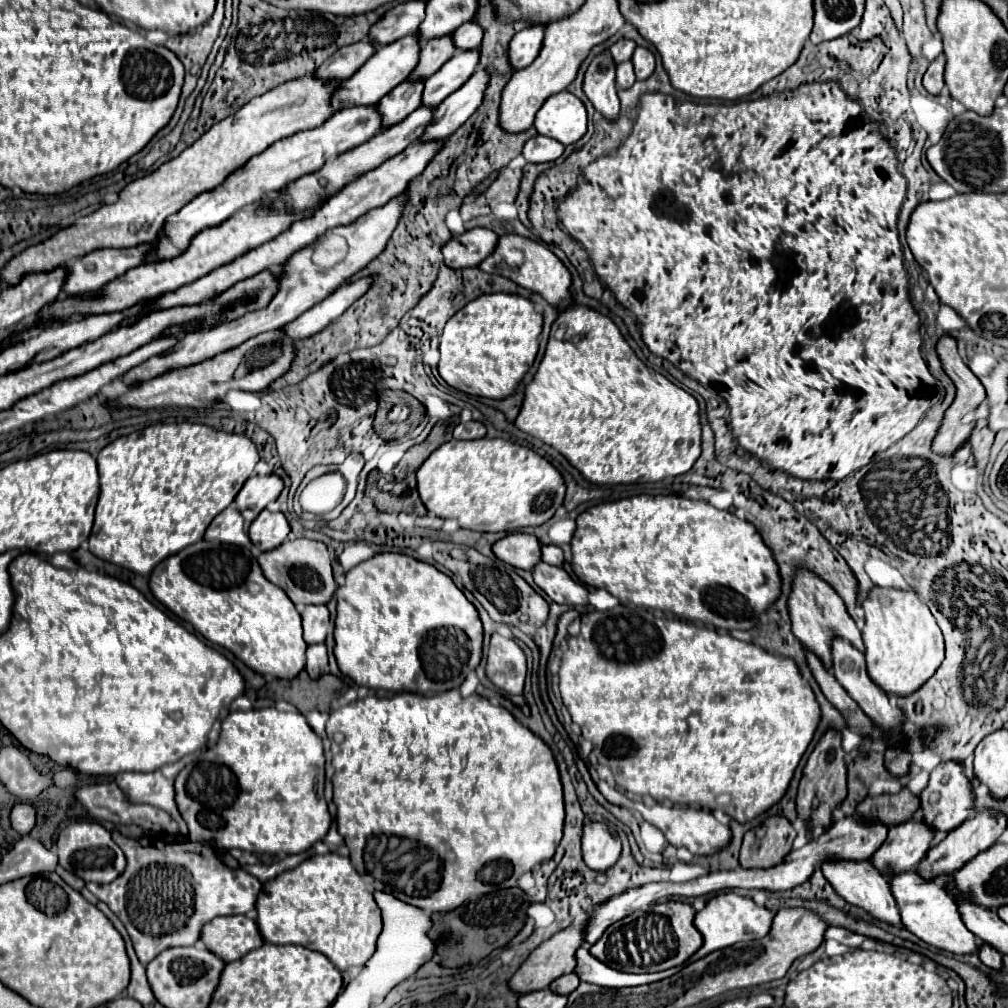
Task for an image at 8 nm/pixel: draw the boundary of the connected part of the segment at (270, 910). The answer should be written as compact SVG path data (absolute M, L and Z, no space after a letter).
M325 853L309 857L295 869L283 871L263 883L257 897L257 927L267 943L295 943L327 955L339 969L365 965L375 953L375 941L383 929L379 907L365 889L363 879L353 871L347 857Z

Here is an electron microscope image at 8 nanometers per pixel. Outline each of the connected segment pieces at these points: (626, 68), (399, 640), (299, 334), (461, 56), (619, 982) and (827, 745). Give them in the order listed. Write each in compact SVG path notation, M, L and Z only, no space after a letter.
M625 61L621 65L617 65L617 87L619 89L631 89L633 83L635 83L635 71L633 71L633 65L631 61Z
M379 553L345 575L345 585L337 587L335 647L339 671L367 689L385 689L393 693L435 695L457 689L469 671L479 665L483 627L477 609L465 599L457 585L433 565L401 553Z
M365 279L343 285L333 295L329 295L329 299L323 299L293 323L289 323L285 327L285 333L291 339L305 339L309 335L315 335L317 331L323 331L329 323L333 323L333 319L343 315L343 311L353 303L353 299L357 299L357 295L361 295L361 291L365 291Z
M457 51L435 75L425 81L421 105L423 107L437 107L441 99L449 97L457 91L475 71L477 67L477 51Z
M581 947L577 951L577 975L581 975L581 981L587 983L597 983L601 987L635 987L635 985L645 985L661 979L661 973L643 973L643 975L633 975L633 973L623 973L615 971L603 961L595 959L587 947Z
M829 729L817 741L803 769L803 777L799 783L799 795L797 795L797 813L803 821L807 821L809 817L813 819L811 829L817 825L829 827L831 813L845 799L845 795L847 795L847 765L845 765L845 751L841 747L841 733Z

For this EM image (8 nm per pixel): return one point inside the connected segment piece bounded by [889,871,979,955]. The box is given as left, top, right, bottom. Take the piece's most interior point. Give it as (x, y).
(926, 910)

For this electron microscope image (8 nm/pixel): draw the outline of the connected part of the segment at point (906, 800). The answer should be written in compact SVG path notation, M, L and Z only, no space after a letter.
M903 787L899 793L881 793L875 797L865 797L857 805L857 813L865 819L881 819L881 823L903 823L913 817L913 813L919 809L919 797L913 795L907 787Z

